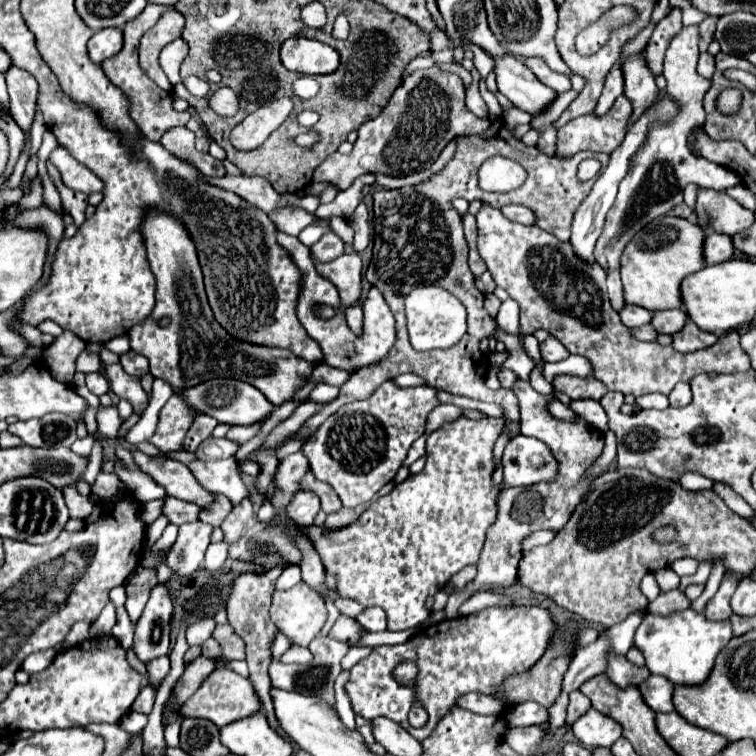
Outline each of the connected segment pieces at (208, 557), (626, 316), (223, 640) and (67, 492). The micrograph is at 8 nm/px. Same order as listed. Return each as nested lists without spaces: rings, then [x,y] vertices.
[[[211,543],[207,547],[207,553],[205,553],[205,569],[207,571],[217,571],[223,567],[227,559],[227,543]]]
[[[625,305],[625,309],[621,309],[619,317],[625,327],[639,327],[639,325],[645,325],[651,321],[651,311],[637,307],[637,305]]]
[[[229,623],[219,625],[213,631],[213,637],[219,641],[219,645],[223,649],[221,657],[225,657],[225,659],[245,659],[245,643],[241,641],[241,637],[237,637],[233,633]]]
[[[67,485],[63,489],[63,495],[65,495],[65,503],[69,507],[69,515],[71,517],[77,517],[77,519],[85,519],[91,509],[93,509],[93,501],[89,497],[83,497],[77,489],[73,489],[73,485]]]

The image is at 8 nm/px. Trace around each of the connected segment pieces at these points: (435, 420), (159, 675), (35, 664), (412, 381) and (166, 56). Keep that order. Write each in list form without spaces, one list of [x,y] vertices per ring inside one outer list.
[[[439,405],[429,413],[427,419],[427,435],[433,433],[437,427],[441,427],[441,423],[449,421],[449,419],[457,419],[461,415],[461,409],[455,405]]]
[[[163,655],[163,657],[159,657],[159,659],[149,661],[149,663],[147,663],[147,671],[151,673],[151,677],[153,677],[153,687],[157,689],[159,683],[161,683],[161,679],[163,679],[163,677],[167,675],[167,671],[169,671],[169,657]]]
[[[53,649],[33,653],[33,655],[29,655],[29,657],[23,661],[21,669],[23,669],[23,671],[29,671],[29,673],[33,675],[33,673],[37,673],[37,671],[45,669],[45,667],[53,661],[53,657],[55,657],[55,651],[53,651]]]
[[[412,373],[399,375],[393,379],[393,382],[398,387],[415,387],[425,383],[421,377]]]
[[[175,39],[173,43],[169,43],[163,49],[163,71],[173,85],[177,85],[181,81],[179,65],[183,63],[185,57],[187,57],[187,45],[183,39]]]

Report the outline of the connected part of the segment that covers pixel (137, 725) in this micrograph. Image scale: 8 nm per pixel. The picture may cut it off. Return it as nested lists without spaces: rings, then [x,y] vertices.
[[[129,711],[129,713],[119,721],[119,725],[121,725],[121,729],[125,729],[127,733],[137,733],[137,731],[141,731],[141,729],[147,725],[147,715]]]

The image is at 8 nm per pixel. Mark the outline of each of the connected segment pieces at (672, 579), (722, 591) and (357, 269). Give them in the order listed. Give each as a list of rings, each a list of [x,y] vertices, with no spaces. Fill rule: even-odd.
[[[659,569],[659,571],[655,571],[655,579],[657,579],[661,591],[679,589],[679,583],[681,583],[679,575],[673,573],[673,569]]]
[[[727,571],[725,577],[723,577],[723,581],[721,581],[719,591],[717,591],[717,593],[707,601],[707,605],[705,605],[703,615],[705,615],[709,621],[725,621],[725,619],[731,617],[733,611],[731,611],[729,601],[731,601],[731,597],[733,597],[735,589],[737,589],[737,583],[739,583],[737,575],[735,575],[733,571]]]
[[[355,251],[343,253],[341,257],[337,257],[331,263],[323,263],[323,265],[315,265],[317,273],[325,279],[329,279],[341,297],[341,305],[337,311],[347,313],[347,309],[351,305],[355,305],[361,299],[363,293],[363,283],[361,283],[361,257]]]

